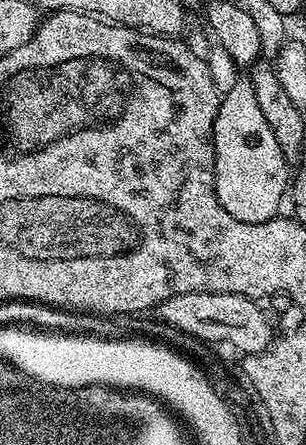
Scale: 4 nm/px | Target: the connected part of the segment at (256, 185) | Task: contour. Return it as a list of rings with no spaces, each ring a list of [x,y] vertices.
[[[238,78],[235,86],[221,96],[221,105],[213,127],[213,177],[217,187],[217,197],[239,222],[258,224],[273,219],[282,211],[281,199],[287,196],[287,161],[263,118],[263,110],[255,98],[253,84],[247,78]]]

